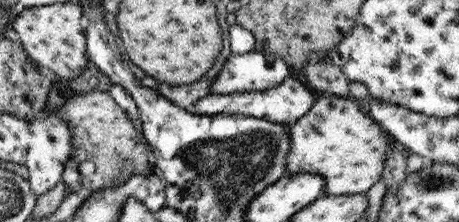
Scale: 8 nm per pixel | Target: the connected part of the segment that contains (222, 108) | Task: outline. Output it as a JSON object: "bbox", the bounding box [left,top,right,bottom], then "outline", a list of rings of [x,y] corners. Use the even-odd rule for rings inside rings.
{"bbox":[192,77,317,125],"outline":[[[288,77],[280,82],[280,84],[264,90],[204,96],[204,98],[196,100],[196,103],[192,105],[192,110],[196,116],[216,114],[242,115],[260,118],[268,122],[290,125],[312,107],[316,97],[317,94],[315,94],[305,82],[299,82],[297,79]]]}

